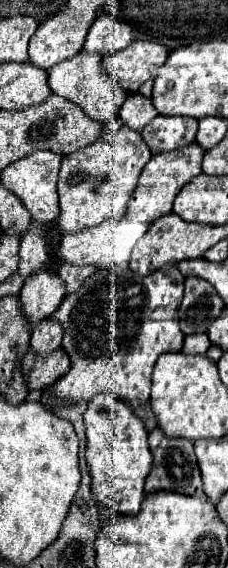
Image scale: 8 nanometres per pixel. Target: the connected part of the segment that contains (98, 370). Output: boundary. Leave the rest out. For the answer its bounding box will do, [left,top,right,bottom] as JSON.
[50,267,184,409]

